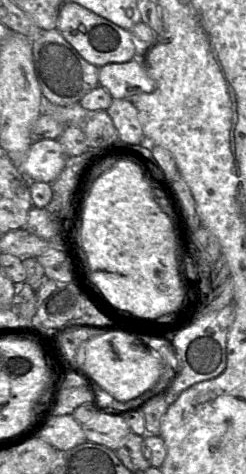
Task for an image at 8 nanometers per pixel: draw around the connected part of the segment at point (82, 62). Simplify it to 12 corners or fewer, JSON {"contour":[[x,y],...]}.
{"contour":[[57,29],[31,41],[43,97],[79,103],[99,86],[87,62]]}

